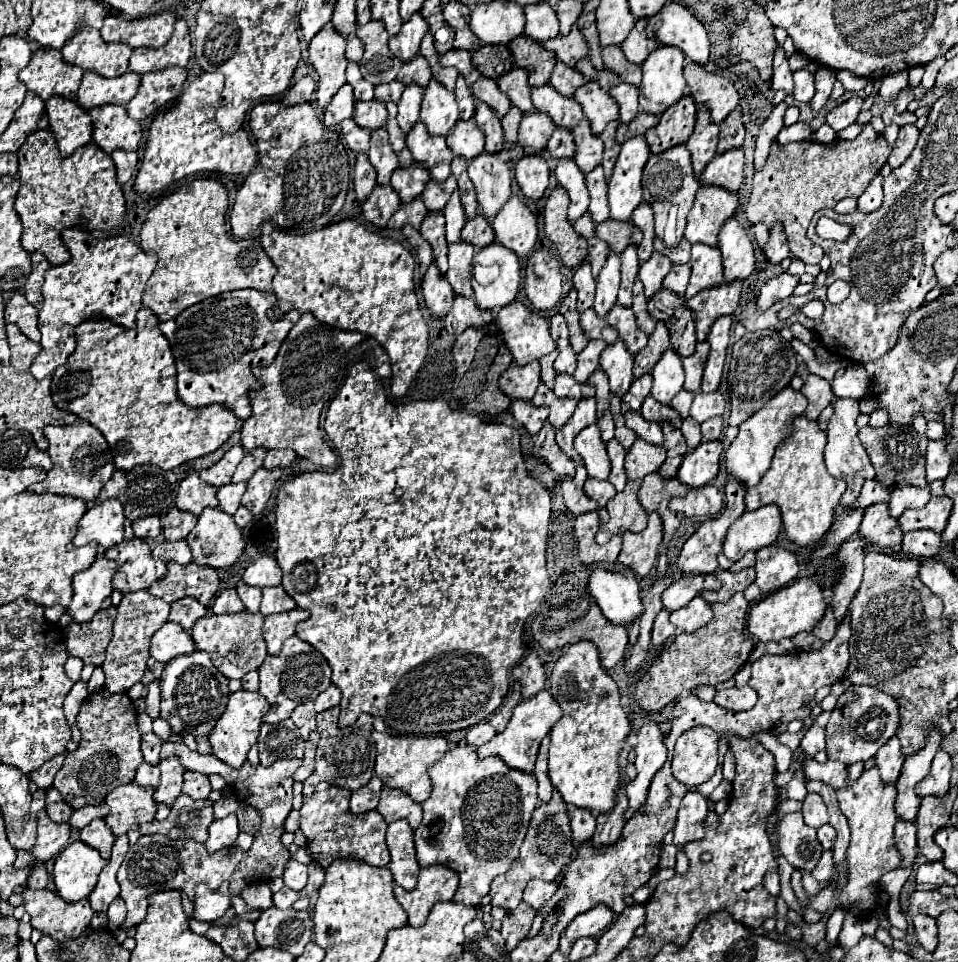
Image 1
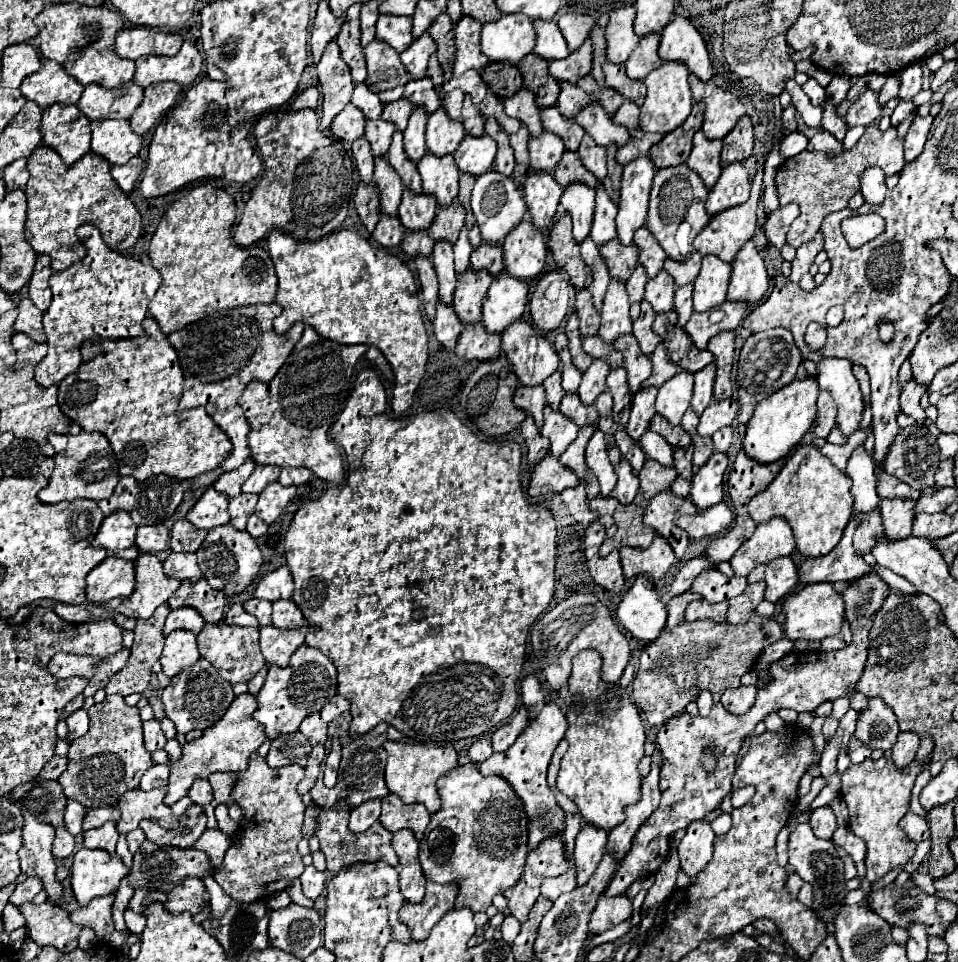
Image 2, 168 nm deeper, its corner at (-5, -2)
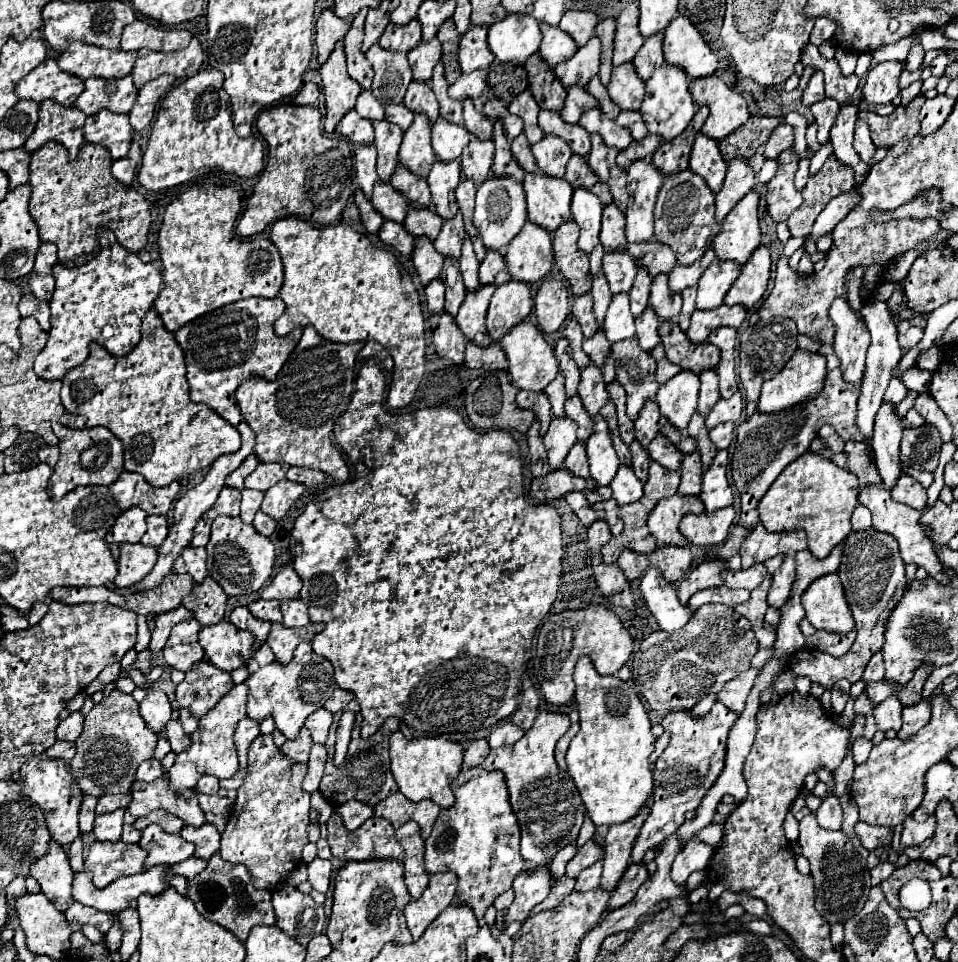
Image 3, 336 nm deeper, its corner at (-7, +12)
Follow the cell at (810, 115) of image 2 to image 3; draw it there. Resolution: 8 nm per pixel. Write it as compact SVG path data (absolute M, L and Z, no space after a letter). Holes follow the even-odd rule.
M822 99L818 103L814 103L810 107L814 119L816 119L816 125L818 125L818 141L820 145L826 145L830 143L830 129L838 117L838 109L840 105L834 101L834 99Z

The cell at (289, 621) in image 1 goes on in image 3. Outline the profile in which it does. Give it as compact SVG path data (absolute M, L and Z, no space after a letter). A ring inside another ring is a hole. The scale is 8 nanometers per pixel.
M272 623L272 631L268 635L268 645L270 649L274 651L276 655L276 661L286 665L292 655L294 655L294 649L302 643L302 641L312 641L312 635L320 633L324 629L324 625L316 625L316 623L310 623L302 629L288 629L284 627L282 623Z

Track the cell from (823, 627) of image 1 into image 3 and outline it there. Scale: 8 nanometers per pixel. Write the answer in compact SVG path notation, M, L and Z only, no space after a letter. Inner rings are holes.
M816 631L812 637L806 639L806 647L830 653L834 657L842 657L852 647L854 639L856 639L856 631L850 631L846 635L828 633L828 631Z

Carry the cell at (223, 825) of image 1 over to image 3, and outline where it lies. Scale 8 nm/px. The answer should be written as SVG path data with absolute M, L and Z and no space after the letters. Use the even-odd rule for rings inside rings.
M204 823L202 827L192 827L192 825L184 825L180 835L196 845L194 857L208 861L218 849L220 849L220 833L214 829L214 825Z

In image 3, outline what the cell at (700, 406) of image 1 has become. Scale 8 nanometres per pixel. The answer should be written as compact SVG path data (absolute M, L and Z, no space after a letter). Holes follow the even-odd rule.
M736 393L734 397L730 399L720 399L714 409L710 411L710 415L706 417L706 427L708 429L714 429L716 425L720 423L726 423L726 421L732 421L736 423L742 415L742 395Z

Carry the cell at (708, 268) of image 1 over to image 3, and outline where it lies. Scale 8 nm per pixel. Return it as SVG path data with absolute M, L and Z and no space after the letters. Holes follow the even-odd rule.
M716 259L700 277L698 281L698 297L696 309L710 311L724 303L726 293L730 291L732 283L738 279L740 267L734 261L720 261Z

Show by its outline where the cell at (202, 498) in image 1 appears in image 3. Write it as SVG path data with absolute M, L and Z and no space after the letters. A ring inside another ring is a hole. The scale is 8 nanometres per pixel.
M224 487L214 503L214 507L210 511L206 511L206 519L214 521L220 515L228 515L228 517L238 517L240 515L240 491L238 489L228 489Z

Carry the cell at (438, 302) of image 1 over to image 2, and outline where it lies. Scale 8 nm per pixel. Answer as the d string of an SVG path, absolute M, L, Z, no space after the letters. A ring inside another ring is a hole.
M438 301L436 303L436 317L434 317L432 323L434 323L436 339L446 349L454 349L456 339L458 339L464 325L460 325L460 319L456 319L456 311L452 311L452 305L442 305Z

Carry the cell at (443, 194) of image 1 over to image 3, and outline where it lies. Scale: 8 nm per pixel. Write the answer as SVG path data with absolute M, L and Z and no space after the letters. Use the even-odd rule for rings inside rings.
M458 213L454 219L450 219L442 225L440 235L434 239L434 247L444 257L454 257L454 261L456 261L460 257L460 249L462 249L464 239L466 239L464 221L462 221L462 213Z

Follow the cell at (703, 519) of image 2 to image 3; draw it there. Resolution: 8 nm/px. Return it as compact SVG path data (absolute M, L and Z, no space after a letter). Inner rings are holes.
M726 507L718 513L702 513L702 515L686 515L680 523L680 533L692 545L714 547L726 541L728 529L734 521L734 509Z

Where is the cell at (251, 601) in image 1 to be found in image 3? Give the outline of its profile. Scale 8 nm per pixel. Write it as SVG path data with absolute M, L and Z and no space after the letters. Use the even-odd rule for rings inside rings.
M258 599L248 609L250 609L250 613L254 617L258 617L262 621L270 621L270 623L280 623L282 621L282 613L280 613L280 603L278 601Z

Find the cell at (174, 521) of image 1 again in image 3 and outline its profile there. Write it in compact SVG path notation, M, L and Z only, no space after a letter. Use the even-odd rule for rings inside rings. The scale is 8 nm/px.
M204 517L198 521L196 529L194 529L194 539L192 539L192 547L204 547L210 539L210 525L212 521L206 521Z

